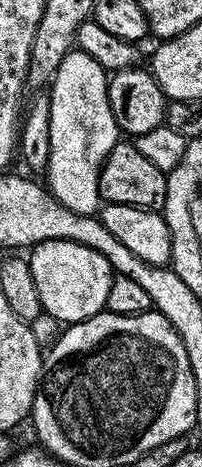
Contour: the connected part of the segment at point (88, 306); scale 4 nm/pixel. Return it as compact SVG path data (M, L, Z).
M45 240L30 247L29 261L33 281L37 283L37 296L41 296L43 314L46 317L55 319L59 324L70 324L84 322L85 319L91 318L95 314L104 313L113 271L109 260L105 260L105 256L101 256L101 252L97 252L85 244L77 244L69 240Z

